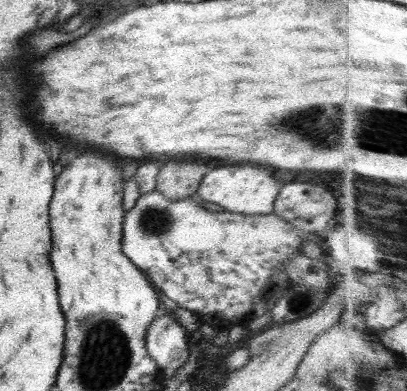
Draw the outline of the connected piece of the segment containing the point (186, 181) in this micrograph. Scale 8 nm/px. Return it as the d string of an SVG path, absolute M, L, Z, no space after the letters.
M170 158L168 162L162 162L155 190L171 201L188 198L197 192L201 180L211 169L212 165L206 163L188 163Z

